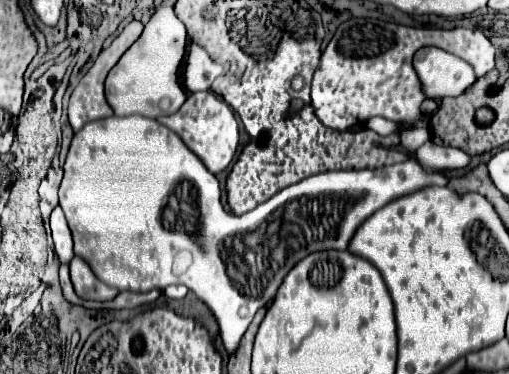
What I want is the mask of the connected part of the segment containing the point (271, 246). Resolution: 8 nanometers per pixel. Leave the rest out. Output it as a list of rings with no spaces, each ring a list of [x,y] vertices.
[[[113,115],[91,121],[75,133],[65,159],[63,181],[59,187],[59,205],[63,207],[69,229],[73,233],[75,255],[83,257],[103,283],[119,291],[161,291],[171,283],[187,285],[213,311],[225,349],[233,353],[253,315],[271,303],[285,275],[303,257],[327,249],[345,251],[357,227],[389,201],[415,193],[417,189],[428,185],[448,184],[449,180],[444,174],[428,174],[423,171],[414,156],[417,148],[419,147],[409,153],[405,163],[391,167],[327,171],[311,175],[275,193],[269,201],[261,203],[253,211],[237,217],[221,207],[219,181],[213,173],[207,171],[203,161],[183,143],[177,133],[157,123],[155,119],[141,115]]]

